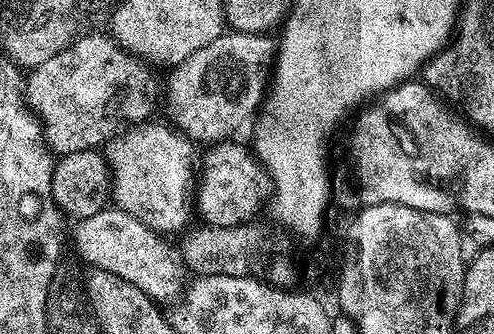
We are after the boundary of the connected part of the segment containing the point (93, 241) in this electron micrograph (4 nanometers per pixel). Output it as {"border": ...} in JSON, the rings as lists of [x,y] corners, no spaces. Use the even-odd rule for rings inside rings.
{"border":[[[106,206],[104,211],[95,213],[95,217],[76,220],[72,226],[73,247],[83,262],[90,263],[90,268],[115,273],[123,277],[123,281],[131,281],[131,285],[146,291],[155,301],[172,300],[182,292],[181,282],[187,276],[187,268],[174,244],[172,247],[165,240],[168,238],[152,231],[120,207]]]}

